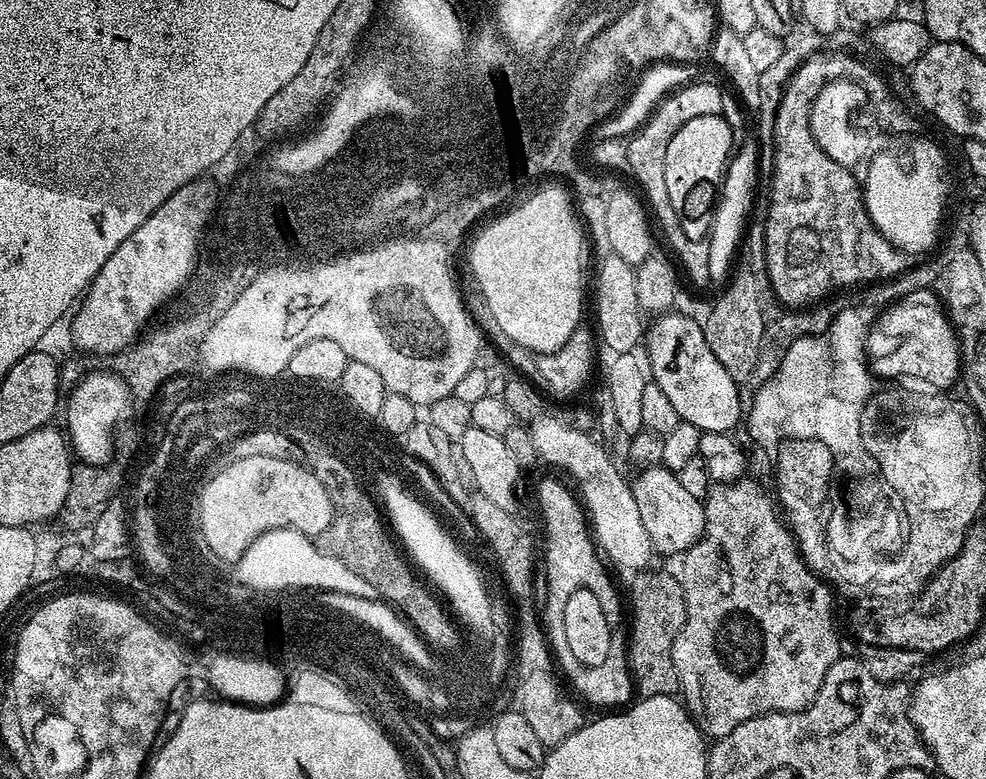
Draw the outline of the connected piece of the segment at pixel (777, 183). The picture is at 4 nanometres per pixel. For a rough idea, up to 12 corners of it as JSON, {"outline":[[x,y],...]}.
{"outline":[[817,54],[784,85],[762,243],[800,310],[900,276],[859,183],[811,132],[812,92],[871,63]]}

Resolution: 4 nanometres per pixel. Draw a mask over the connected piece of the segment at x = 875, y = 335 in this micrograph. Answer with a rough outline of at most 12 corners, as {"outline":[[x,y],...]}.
{"outline":[[904,298],[873,321],[876,376],[945,390],[961,339],[935,299]]}

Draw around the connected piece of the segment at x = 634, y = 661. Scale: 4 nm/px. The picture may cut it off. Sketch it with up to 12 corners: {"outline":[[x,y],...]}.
{"outline":[[637,571],[626,600],[635,691],[676,696],[686,598],[668,572]]}

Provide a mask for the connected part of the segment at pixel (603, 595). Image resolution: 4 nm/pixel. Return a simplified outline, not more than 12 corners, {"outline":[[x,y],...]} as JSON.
{"outline":[[536,488],[544,519],[544,614],[549,649],[562,644],[570,594],[585,588],[610,618],[612,585],[577,493]]}

